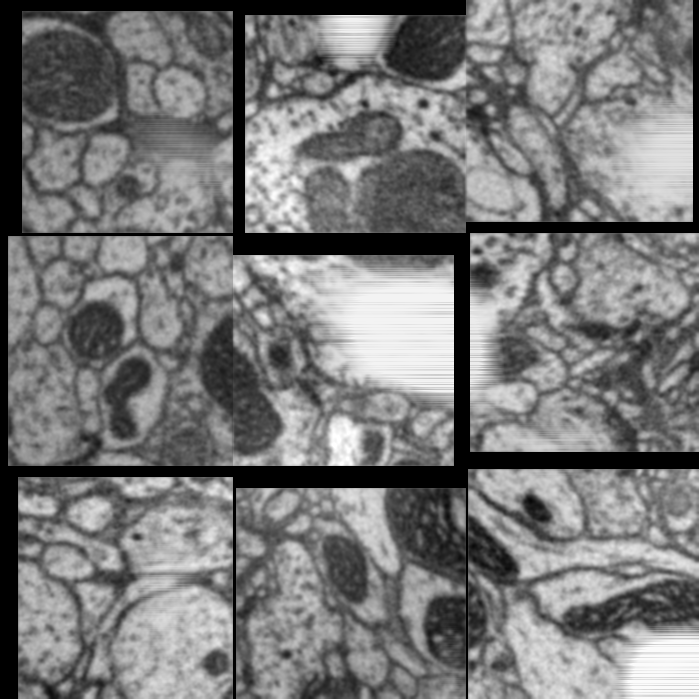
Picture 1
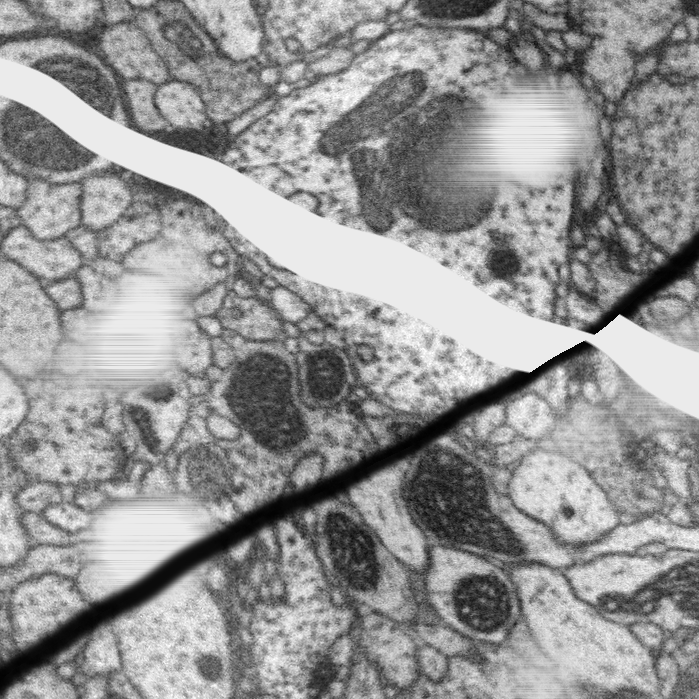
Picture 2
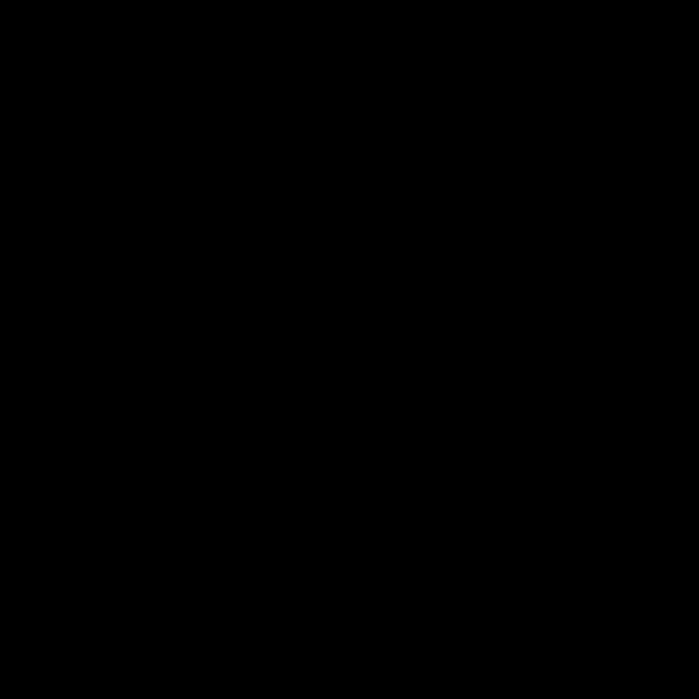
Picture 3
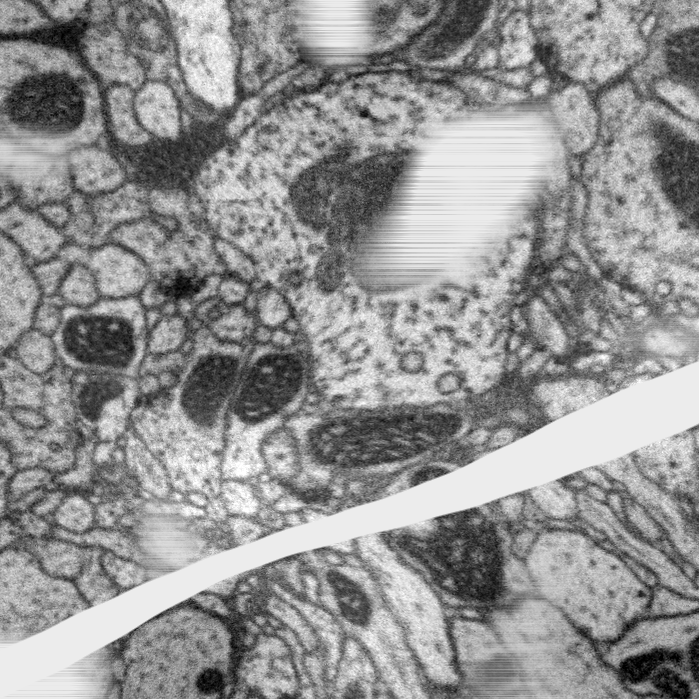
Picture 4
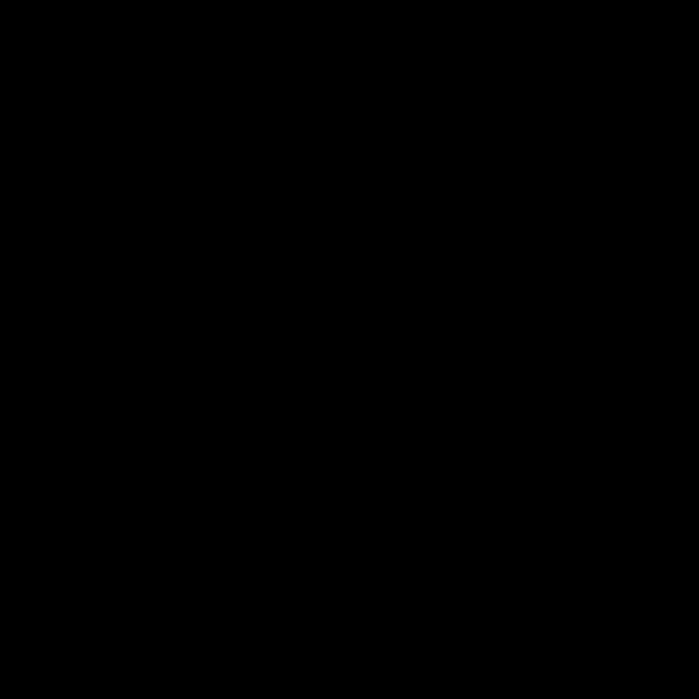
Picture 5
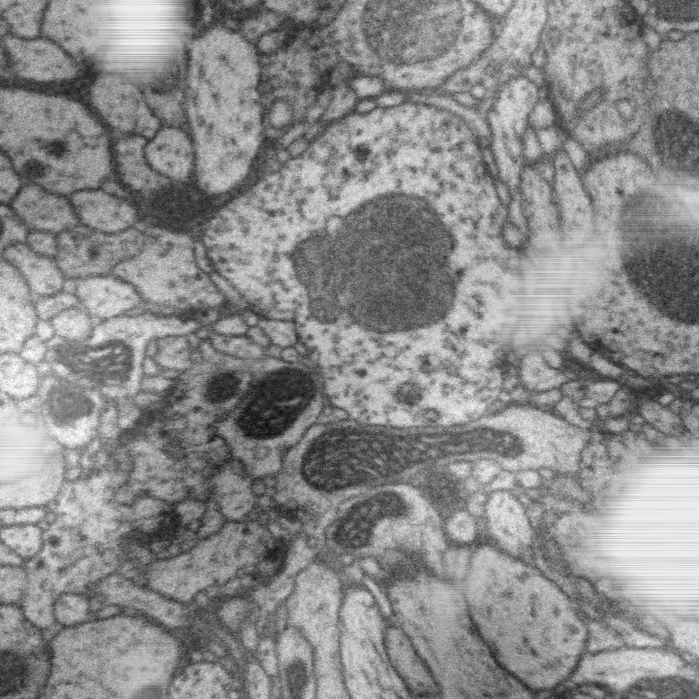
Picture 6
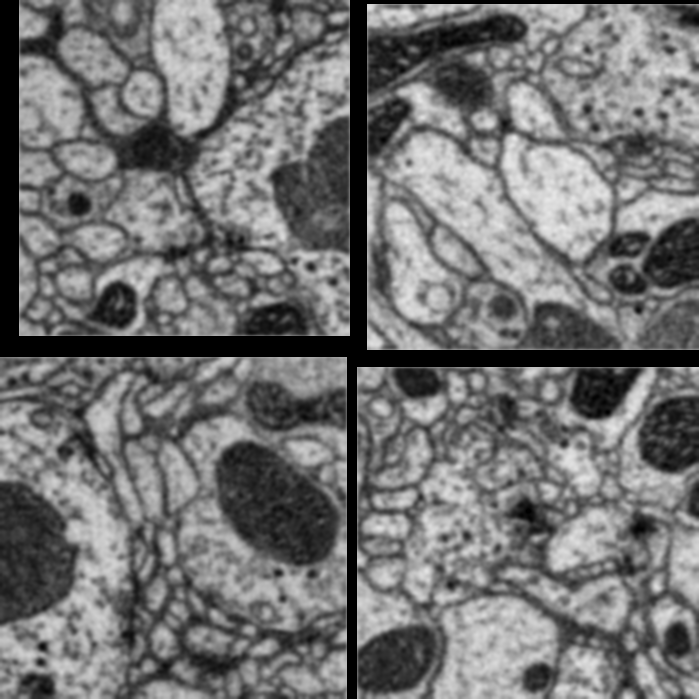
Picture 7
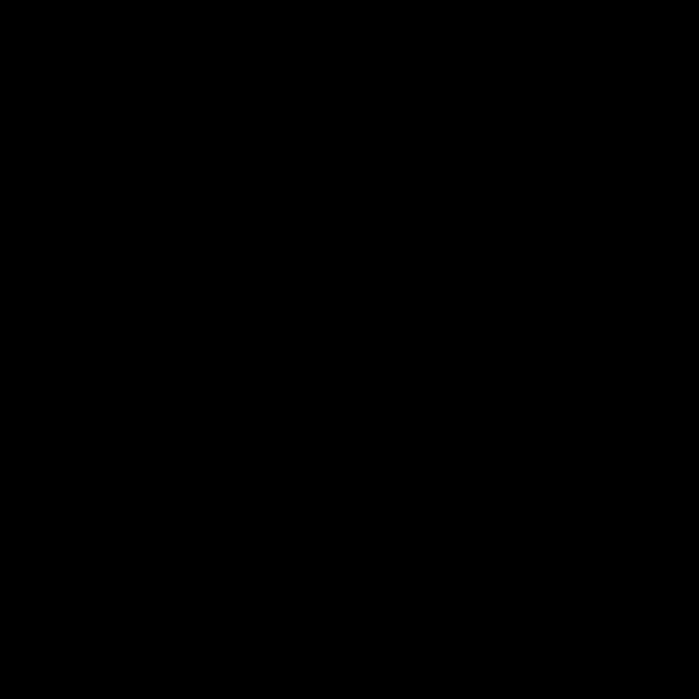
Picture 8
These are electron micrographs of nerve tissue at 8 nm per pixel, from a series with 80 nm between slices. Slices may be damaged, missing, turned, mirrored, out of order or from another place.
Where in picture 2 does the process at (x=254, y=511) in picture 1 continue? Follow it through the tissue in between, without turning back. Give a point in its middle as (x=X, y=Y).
(x=305, y=479)

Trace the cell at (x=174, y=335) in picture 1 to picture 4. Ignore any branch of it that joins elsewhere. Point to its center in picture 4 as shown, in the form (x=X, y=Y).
(x=169, y=335)

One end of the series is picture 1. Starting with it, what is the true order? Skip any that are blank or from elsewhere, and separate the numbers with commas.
1, 2, 4, 6, 7

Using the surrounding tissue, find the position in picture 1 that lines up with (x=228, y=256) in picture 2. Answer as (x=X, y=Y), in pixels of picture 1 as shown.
(x=214, y=208)

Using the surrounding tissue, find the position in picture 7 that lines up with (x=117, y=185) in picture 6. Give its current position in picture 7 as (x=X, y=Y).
(x=91, y=132)

